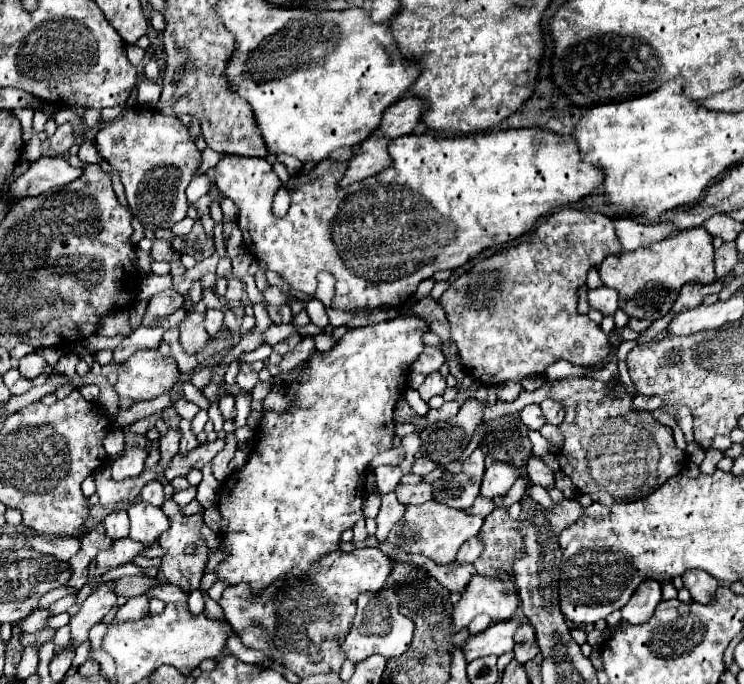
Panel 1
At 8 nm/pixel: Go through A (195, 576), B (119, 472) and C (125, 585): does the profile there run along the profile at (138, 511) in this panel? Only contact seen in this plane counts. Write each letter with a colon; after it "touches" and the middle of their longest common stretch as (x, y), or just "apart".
A: touches (168, 520)
B: apart
C: apart

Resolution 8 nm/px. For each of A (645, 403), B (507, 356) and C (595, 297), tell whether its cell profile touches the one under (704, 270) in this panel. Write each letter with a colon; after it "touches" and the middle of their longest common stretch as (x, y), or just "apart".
A: apart
B: touches (609, 256)
C: touches (614, 290)

